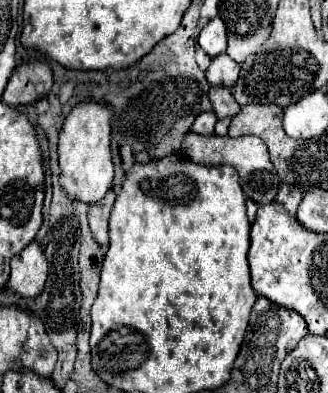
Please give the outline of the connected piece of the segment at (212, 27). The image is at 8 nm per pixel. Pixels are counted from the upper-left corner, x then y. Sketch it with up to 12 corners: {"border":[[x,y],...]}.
{"border":[[213,17],[199,35],[207,55],[227,49],[227,29]]}

